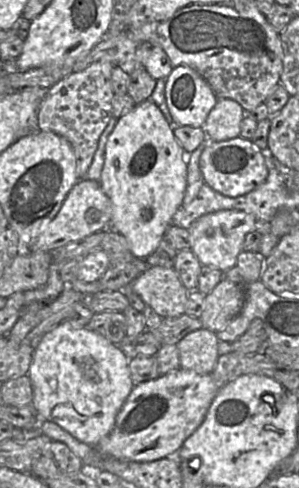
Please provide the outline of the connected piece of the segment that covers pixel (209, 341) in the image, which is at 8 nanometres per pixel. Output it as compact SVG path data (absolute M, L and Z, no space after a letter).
M203 328L184 336L176 344L181 368L198 374L211 373L219 357L219 341L215 332Z

